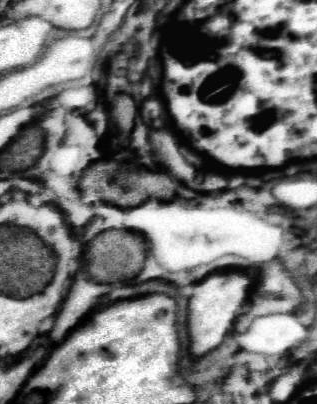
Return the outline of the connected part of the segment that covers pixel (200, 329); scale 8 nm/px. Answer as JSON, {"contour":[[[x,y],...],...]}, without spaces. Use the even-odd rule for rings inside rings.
{"contour":[[[223,270],[209,274],[205,280],[195,284],[193,296],[189,298],[187,306],[187,334],[189,334],[189,354],[193,360],[205,356],[213,348],[217,348],[225,336],[229,334],[239,308],[247,300],[249,288],[253,286],[253,276],[247,276],[237,270]]]}

